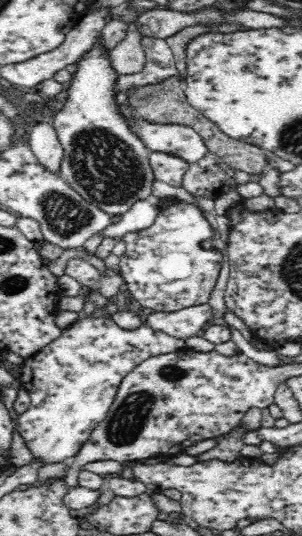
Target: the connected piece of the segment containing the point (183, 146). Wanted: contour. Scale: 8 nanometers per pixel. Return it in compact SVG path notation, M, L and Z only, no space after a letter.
M120 106L120 110L124 112L132 131L140 136L140 140L145 143L149 152L172 153L190 164L202 160L209 153L202 136L192 127L180 124L148 123L143 119L139 119L139 124L136 124L128 108Z

